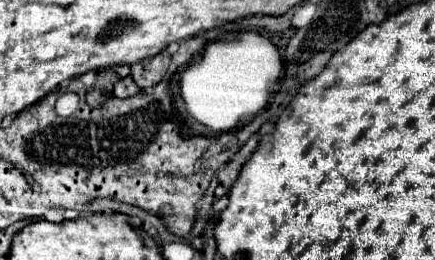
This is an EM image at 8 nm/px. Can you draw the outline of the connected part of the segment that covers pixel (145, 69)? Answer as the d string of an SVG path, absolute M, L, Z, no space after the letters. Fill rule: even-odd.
M161 51L155 57L147 57L143 61L133 63L131 65L131 77L137 83L137 87L149 89L149 87L157 85L163 79L163 75L167 73L169 59L171 59L171 55L167 51Z

